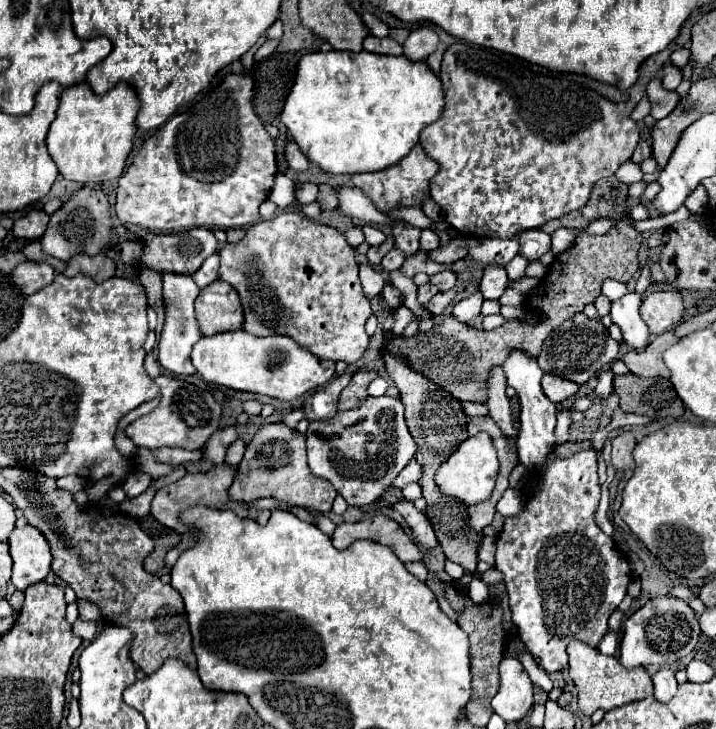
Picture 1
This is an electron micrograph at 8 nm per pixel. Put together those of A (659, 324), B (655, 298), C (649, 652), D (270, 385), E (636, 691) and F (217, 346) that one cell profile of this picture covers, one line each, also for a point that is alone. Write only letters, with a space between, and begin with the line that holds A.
A B
C
D F
E

